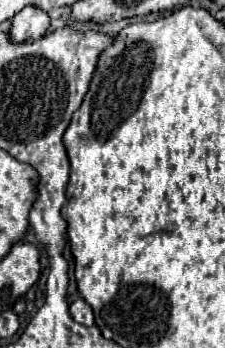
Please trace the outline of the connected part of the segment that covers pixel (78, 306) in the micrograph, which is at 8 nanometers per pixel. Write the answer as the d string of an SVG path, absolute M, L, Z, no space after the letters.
M76 299L72 305L70 305L70 315L76 323L82 323L82 325L94 325L94 315L92 315L92 307L84 301L84 299Z

